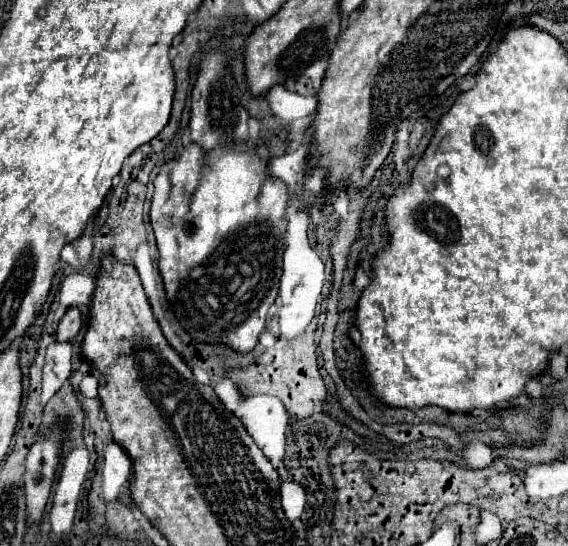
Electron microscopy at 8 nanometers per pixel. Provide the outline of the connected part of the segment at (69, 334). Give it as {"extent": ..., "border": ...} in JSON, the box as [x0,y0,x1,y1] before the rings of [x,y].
{"extent":[55,306,81,342],"border":[[[73,306],[73,308],[69,308],[69,310],[65,312],[65,316],[61,318],[61,322],[59,322],[59,326],[57,326],[55,340],[57,340],[57,342],[69,342],[69,340],[73,340],[73,338],[77,336],[79,328],[81,328],[81,312],[79,312],[79,308]]]}

